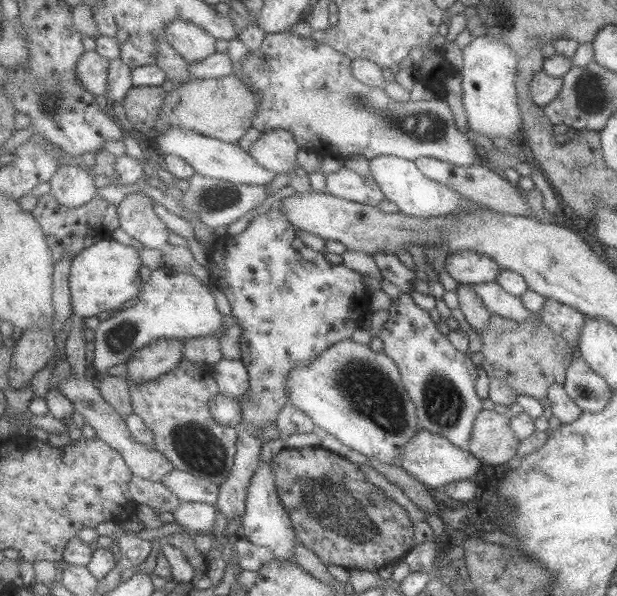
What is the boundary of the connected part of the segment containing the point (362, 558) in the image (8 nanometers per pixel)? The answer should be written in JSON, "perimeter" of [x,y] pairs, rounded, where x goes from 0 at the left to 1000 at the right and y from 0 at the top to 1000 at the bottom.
{"perimeter":[[[496,748],[493,752],[464,752],[439,773],[439,782],[449,794],[452,829],[459,836],[467,857],[472,861],[488,911],[507,921],[525,945],[532,948],[551,948],[562,955],[593,955],[596,958],[616,960],[619,953],[639,946],[639,943],[648,943],[652,936],[661,935],[663,928],[676,914],[676,884],[665,856],[655,851],[647,841],[642,841],[640,836],[632,836],[622,819],[618,819],[613,812],[596,804],[595,794],[587,782],[571,777],[567,770],[520,748]]]}

